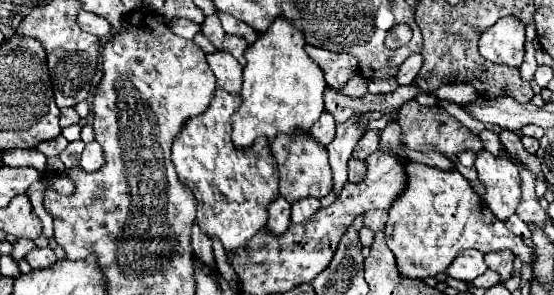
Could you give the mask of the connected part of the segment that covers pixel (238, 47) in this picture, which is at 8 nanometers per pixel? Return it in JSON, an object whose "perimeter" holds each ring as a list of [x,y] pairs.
{"perimeter":[[[226,35],[224,43],[222,43],[222,51],[234,55],[240,65],[246,65],[246,59],[244,59],[244,49],[246,47],[248,47],[248,43],[238,35]]]}

